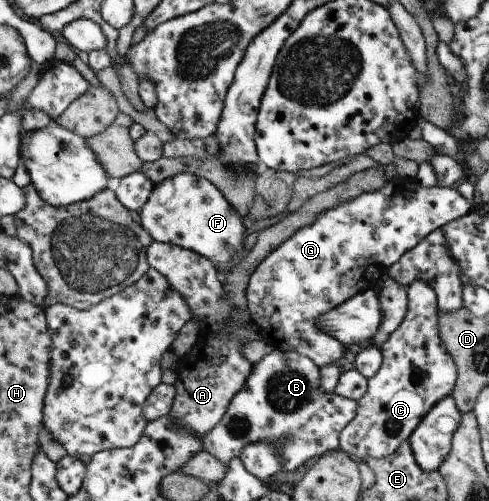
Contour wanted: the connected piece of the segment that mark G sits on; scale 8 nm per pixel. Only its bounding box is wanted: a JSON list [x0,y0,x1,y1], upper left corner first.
[245,177,472,368]

